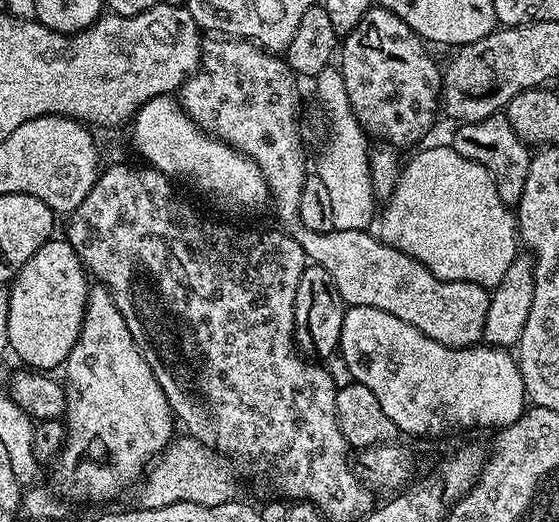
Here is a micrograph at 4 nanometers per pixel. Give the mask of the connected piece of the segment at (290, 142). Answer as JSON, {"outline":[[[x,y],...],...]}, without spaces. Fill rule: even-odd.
{"outline":[[[227,36],[217,37],[216,42],[205,41],[200,51],[200,69],[184,81],[184,85],[178,90],[178,101],[182,109],[186,111],[190,117],[196,122],[196,125],[206,134],[219,138],[228,146],[233,146],[239,154],[246,155],[252,163],[262,172],[262,176],[268,185],[268,193],[270,195],[271,205],[276,205],[276,214],[280,217],[279,225],[283,227],[287,233],[291,234],[294,240],[298,240],[298,244],[304,250],[304,257],[309,263],[326,268],[326,272],[330,272],[330,277],[334,280],[334,284],[338,284],[338,292],[342,296],[342,300],[348,306],[369,306],[370,308],[378,308],[382,312],[390,312],[390,316],[398,316],[398,320],[406,320],[406,324],[410,324],[414,328],[418,328],[418,332],[422,332],[426,336],[430,336],[434,340],[438,340],[447,346],[475,346],[484,337],[484,325],[486,324],[486,312],[490,308],[490,300],[488,299],[489,291],[485,287],[478,284],[470,284],[469,282],[447,282],[438,276],[434,276],[430,272],[430,268],[423,266],[418,260],[414,260],[410,256],[406,256],[406,252],[402,252],[398,248],[390,248],[386,243],[381,242],[375,233],[368,230],[362,231],[340,231],[331,230],[323,234],[322,232],[310,232],[302,224],[302,220],[298,216],[298,200],[302,196],[302,184],[306,177],[306,169],[304,170],[304,142],[300,139],[300,122],[296,119],[296,101],[300,98],[300,90],[296,87],[298,82],[297,75],[292,73],[287,61],[279,53],[264,50],[257,46],[254,42],[249,42],[242,38],[229,38]]]}

